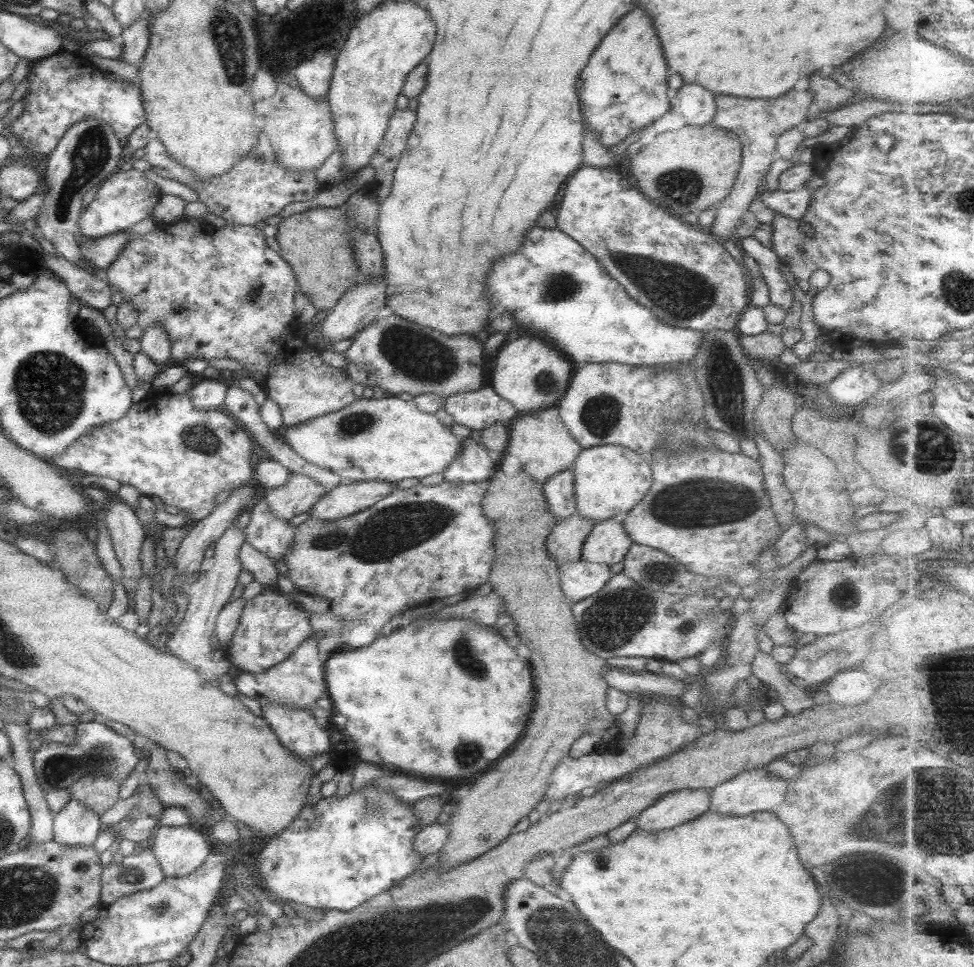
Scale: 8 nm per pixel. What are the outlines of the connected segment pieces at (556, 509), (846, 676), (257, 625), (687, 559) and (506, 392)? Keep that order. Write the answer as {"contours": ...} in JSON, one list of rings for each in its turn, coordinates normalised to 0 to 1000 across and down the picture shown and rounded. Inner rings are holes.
{"contours":[[[[583,484],[565,492],[555,503],[562,528],[571,539],[590,531],[587,488]]],[[[868,693],[857,697],[851,705],[847,707],[846,717],[851,720],[853,726],[874,730],[888,726],[896,718],[896,705],[892,699],[884,693]]],[[[275,606],[249,626],[240,657],[229,674],[236,688],[245,690],[249,696],[269,697],[277,689],[293,683],[312,662],[325,656],[317,645],[314,632],[293,614]]],[[[736,463],[709,466],[671,464],[665,479],[669,488],[667,504],[660,515],[653,519],[646,529],[638,534],[640,548],[648,560],[682,571],[711,594],[726,598],[744,594],[747,598],[746,603],[749,602],[760,608],[779,600],[778,592],[772,586],[772,581],[782,566],[790,559],[797,559],[804,550],[792,528],[789,512],[781,504],[783,498],[779,477],[761,467],[748,469]]],[[[535,346],[527,353],[517,354],[512,361],[513,363],[508,368],[506,385],[504,385],[503,400],[511,411],[518,412],[529,422],[532,429],[557,424],[569,417],[571,418],[578,410],[579,403],[583,401],[583,393],[588,386],[589,378],[555,346]]]]}

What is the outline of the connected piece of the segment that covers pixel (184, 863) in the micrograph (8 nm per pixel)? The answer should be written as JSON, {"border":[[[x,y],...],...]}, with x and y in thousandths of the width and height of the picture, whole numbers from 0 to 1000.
{"border":[[[162,854],[153,879],[170,907],[194,904],[216,883],[216,875],[197,854]]]}

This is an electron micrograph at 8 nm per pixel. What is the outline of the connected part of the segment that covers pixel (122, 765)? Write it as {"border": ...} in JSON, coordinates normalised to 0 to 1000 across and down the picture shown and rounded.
{"border":[[[105,746],[83,747],[78,751],[78,766],[71,771],[43,767],[33,781],[33,792],[38,811],[46,819],[70,816],[89,798],[106,797],[112,806],[124,811],[141,792],[143,778],[138,776],[134,762],[122,761],[107,751]]]}

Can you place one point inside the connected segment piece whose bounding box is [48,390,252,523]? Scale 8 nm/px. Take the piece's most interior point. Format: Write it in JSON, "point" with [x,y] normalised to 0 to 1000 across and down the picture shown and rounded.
{"point":[166,461]}

